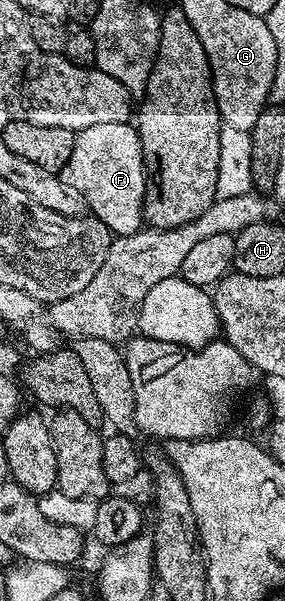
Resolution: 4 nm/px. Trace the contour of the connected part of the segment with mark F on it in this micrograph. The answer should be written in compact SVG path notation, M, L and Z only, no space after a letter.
M100 122L100 126L88 126L77 133L72 146L72 158L68 158L68 166L64 166L61 178L76 194L84 198L87 209L97 216L114 236L127 236L142 231L144 217L142 203L146 197L146 167L142 157L142 143L138 137L138 129L133 123Z

